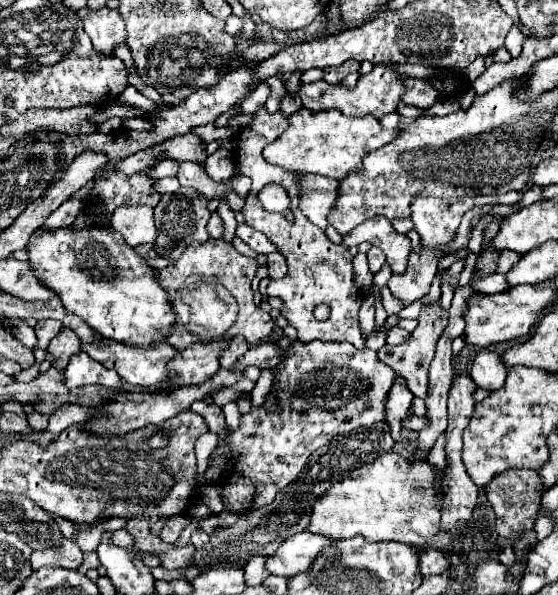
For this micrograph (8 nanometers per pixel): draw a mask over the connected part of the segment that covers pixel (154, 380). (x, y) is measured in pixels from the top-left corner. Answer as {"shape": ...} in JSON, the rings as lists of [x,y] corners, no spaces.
{"shape":[[[97,336],[91,344],[81,342],[81,350],[87,352],[93,360],[101,362],[105,368],[115,368],[117,374],[129,382],[129,384],[137,384],[137,386],[157,386],[165,380],[167,376],[167,368],[165,364],[175,356],[175,348],[169,346],[167,342],[157,342],[157,346],[125,346],[125,342],[109,342],[109,338],[101,338]]]}

